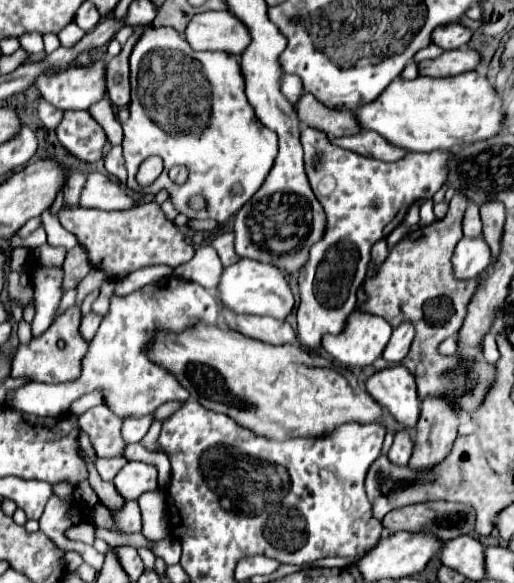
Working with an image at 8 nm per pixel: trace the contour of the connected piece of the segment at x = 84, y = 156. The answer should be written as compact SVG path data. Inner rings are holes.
M87 110L65 112L61 124L57 126L57 138L63 148L81 162L99 162L103 144L107 136L103 128L91 118Z

